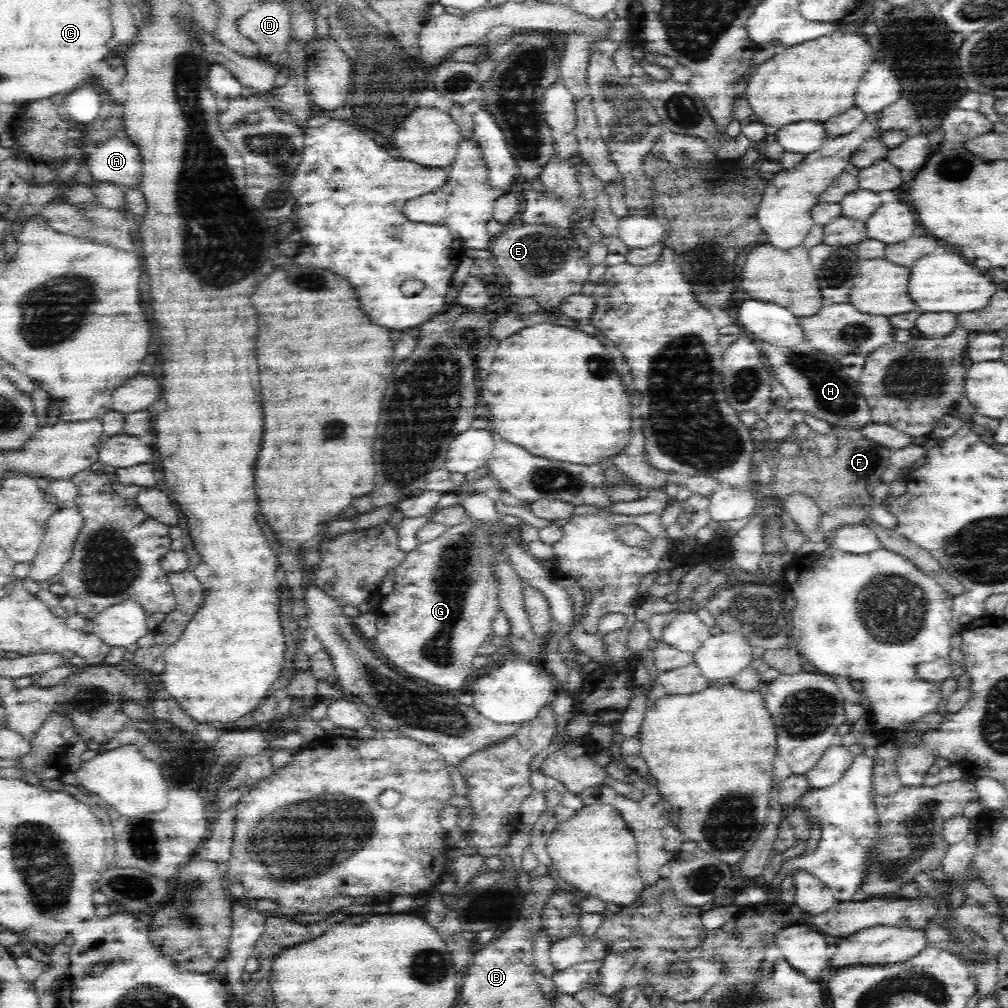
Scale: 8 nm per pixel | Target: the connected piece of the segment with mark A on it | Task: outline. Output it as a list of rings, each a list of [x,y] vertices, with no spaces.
[[[112,138],[93,146],[84,160],[94,180],[111,182],[122,190],[139,188],[142,158],[130,140]]]

